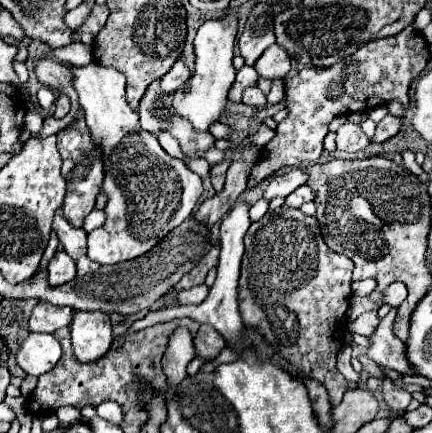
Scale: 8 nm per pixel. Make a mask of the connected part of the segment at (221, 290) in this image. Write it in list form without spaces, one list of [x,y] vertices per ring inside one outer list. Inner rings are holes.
[[[239,202],[223,220],[221,220],[221,262],[217,266],[217,280],[209,290],[209,296],[199,304],[199,306],[173,306],[167,310],[157,310],[157,312],[149,312],[144,318],[137,320],[131,325],[129,333],[120,336],[114,340],[111,349],[118,348],[126,336],[138,332],[144,328],[153,326],[157,322],[167,322],[173,318],[183,318],[189,316],[201,324],[209,324],[213,328],[219,330],[219,334],[229,342],[229,344],[239,344],[243,340],[243,322],[237,310],[237,280],[239,280],[239,270],[241,270],[241,256],[243,256],[243,236],[251,226],[249,220],[249,202]]]

